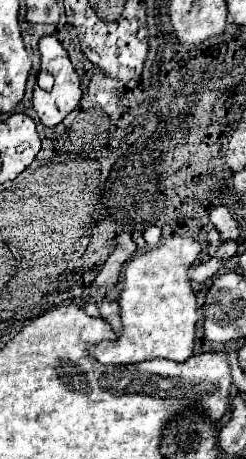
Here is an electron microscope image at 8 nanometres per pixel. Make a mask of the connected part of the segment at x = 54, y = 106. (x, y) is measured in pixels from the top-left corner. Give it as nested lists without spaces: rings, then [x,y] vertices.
[[[45,36],[45,38],[41,38],[39,50],[41,50],[40,70],[47,70],[47,72],[53,74],[55,86],[53,86],[51,92],[43,92],[43,89],[35,85],[33,108],[35,108],[35,112],[39,114],[39,120],[41,120],[47,128],[55,128],[57,124],[63,122],[63,118],[65,118],[69,112],[73,112],[73,110],[77,108],[77,104],[79,104],[83,92],[81,92],[79,76],[77,76],[77,72],[73,70],[73,64],[71,64],[71,60],[69,60],[65,48],[59,44],[59,40],[57,40],[55,36]]]

